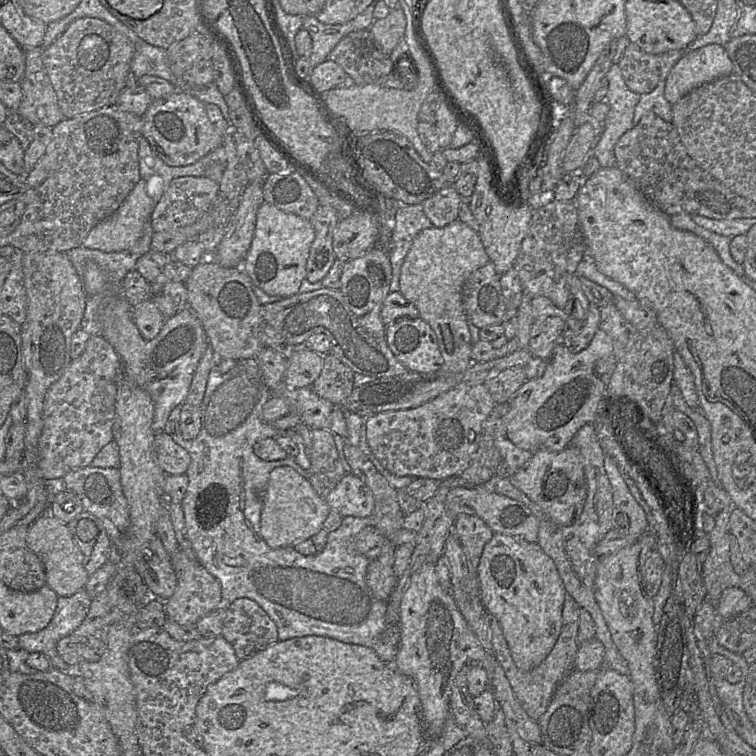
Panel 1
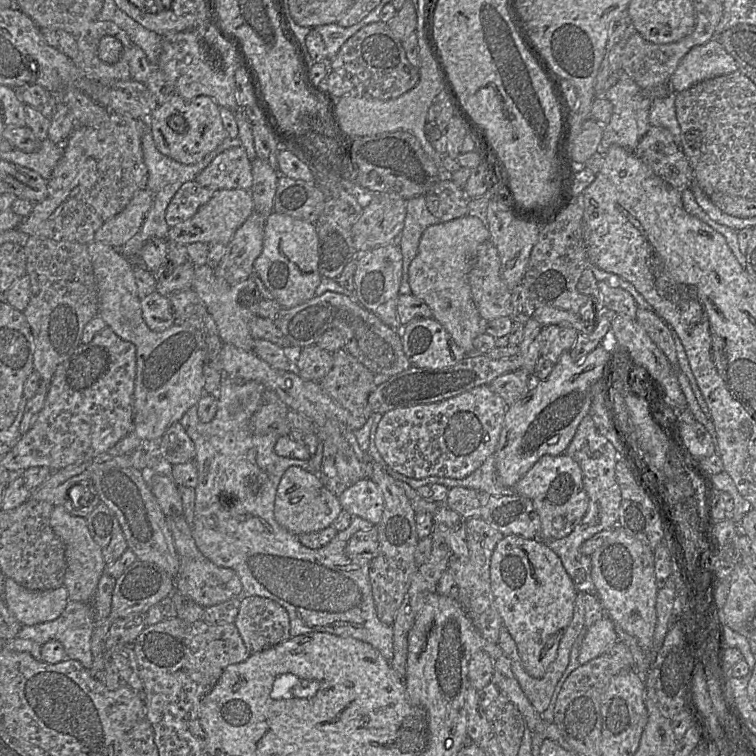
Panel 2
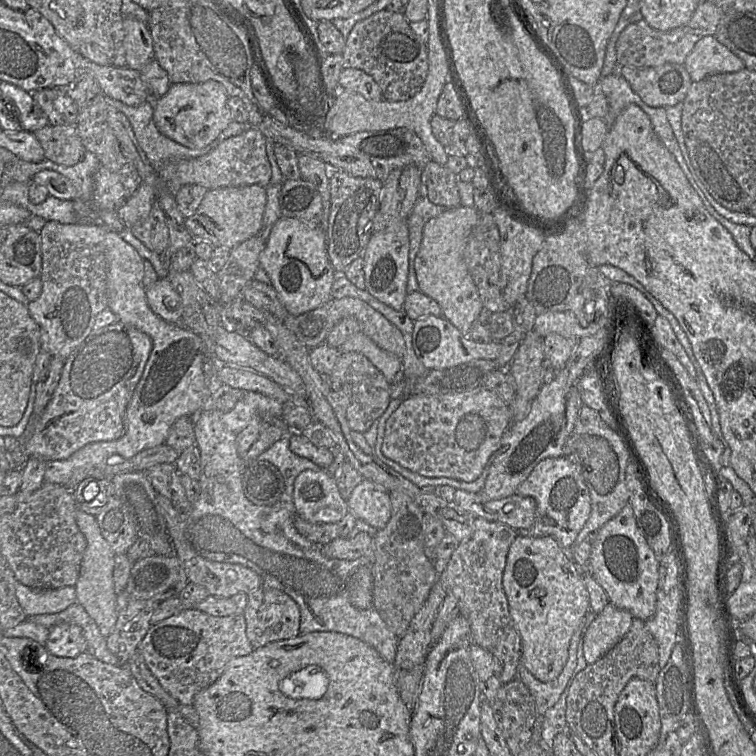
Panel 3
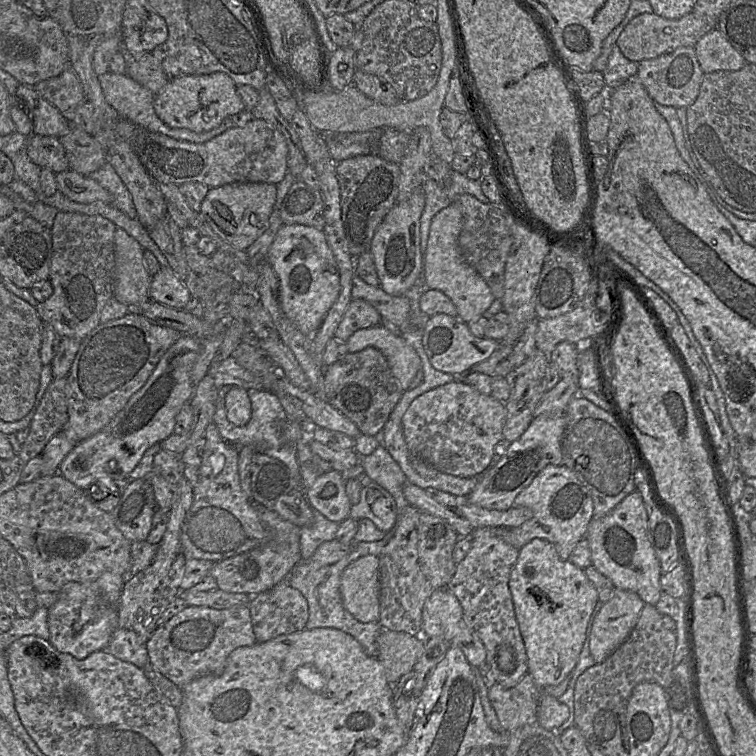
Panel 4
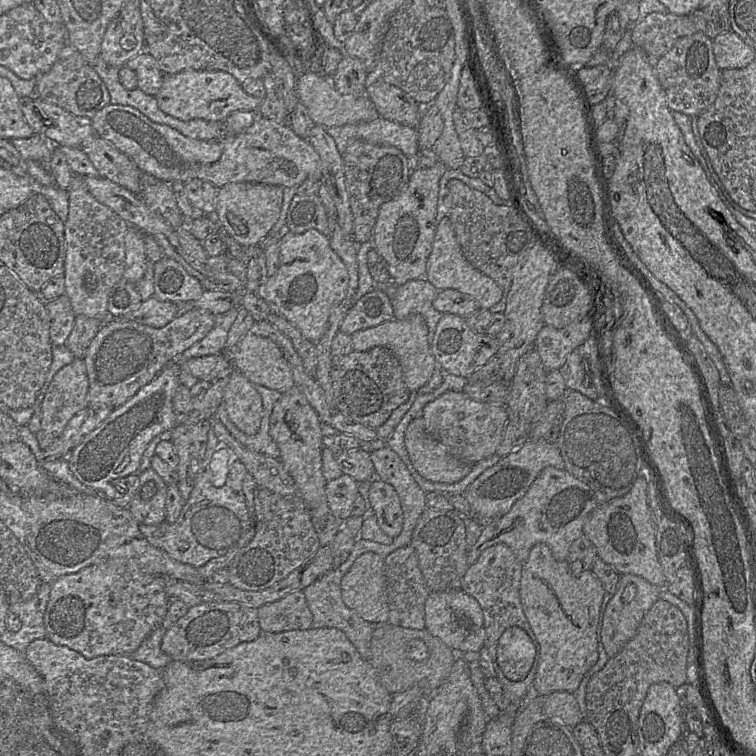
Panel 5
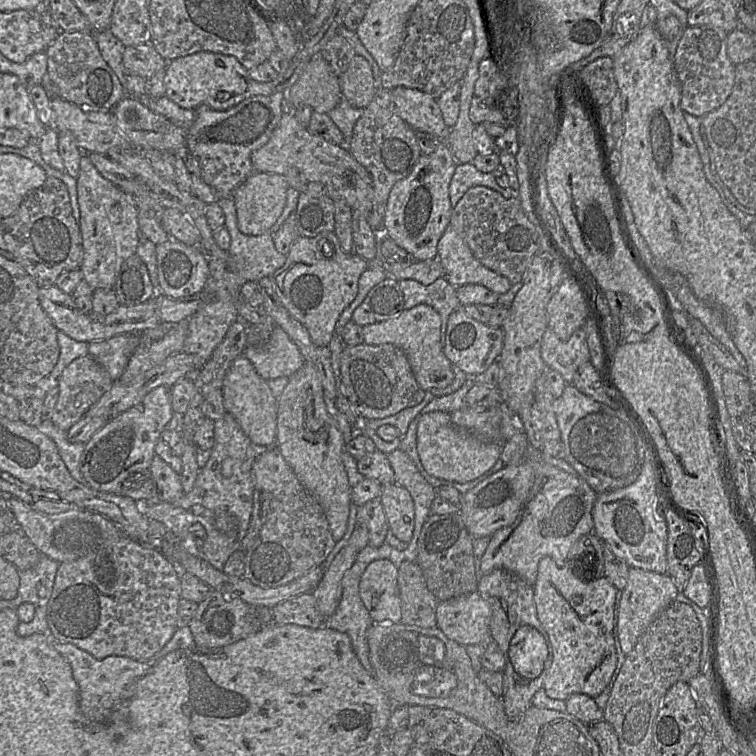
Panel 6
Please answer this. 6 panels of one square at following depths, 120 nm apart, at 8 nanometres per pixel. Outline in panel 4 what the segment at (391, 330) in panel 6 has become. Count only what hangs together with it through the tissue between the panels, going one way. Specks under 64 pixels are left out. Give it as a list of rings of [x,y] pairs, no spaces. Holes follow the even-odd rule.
[[[381,323],[357,330],[346,341],[346,345],[348,353],[355,353],[367,347],[380,350],[404,392],[409,390],[412,380],[421,370],[421,360],[414,348],[400,334],[392,333]]]

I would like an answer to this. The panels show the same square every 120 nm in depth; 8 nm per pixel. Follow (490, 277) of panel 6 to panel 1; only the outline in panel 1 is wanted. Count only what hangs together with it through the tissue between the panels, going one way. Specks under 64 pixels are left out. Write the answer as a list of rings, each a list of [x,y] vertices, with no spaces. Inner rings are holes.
[[[459,219],[441,228],[432,226],[420,231],[404,259],[399,292],[416,306],[419,318],[434,330],[443,357],[440,371],[460,373],[472,363],[473,345],[462,290],[468,277],[489,261],[479,233]]]

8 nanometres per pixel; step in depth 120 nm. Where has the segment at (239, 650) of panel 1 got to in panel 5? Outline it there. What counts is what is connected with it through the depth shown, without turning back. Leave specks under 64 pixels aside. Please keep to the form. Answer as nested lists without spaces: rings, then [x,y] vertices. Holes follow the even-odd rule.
[[[303,591],[289,593],[283,598],[257,609],[262,632],[280,633],[311,628],[312,613]]]

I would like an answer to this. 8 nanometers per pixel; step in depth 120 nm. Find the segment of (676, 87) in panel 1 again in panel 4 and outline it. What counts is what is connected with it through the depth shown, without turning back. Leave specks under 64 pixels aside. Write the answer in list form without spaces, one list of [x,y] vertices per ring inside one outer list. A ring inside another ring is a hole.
[[[716,28],[705,34],[694,48],[705,74],[716,71],[738,71],[746,65],[744,57]]]

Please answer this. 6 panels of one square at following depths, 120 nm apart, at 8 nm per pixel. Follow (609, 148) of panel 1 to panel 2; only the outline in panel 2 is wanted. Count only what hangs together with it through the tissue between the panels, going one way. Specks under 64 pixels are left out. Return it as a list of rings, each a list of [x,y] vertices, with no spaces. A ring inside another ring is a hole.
[[[622,69],[617,71],[619,72],[617,83],[606,90],[606,99],[612,103],[613,112],[610,121],[606,125],[602,125],[604,126],[603,135],[598,147],[601,154],[605,154],[612,145],[618,145],[634,152],[639,141],[651,126],[649,122],[651,98]]]

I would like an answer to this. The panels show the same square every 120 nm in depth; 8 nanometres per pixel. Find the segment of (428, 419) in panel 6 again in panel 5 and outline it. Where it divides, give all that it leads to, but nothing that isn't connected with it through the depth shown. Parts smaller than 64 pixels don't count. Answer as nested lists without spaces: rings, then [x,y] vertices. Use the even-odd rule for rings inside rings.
[[[421,415],[408,425],[405,446],[413,467],[431,482],[458,482],[470,472],[473,465],[452,455],[442,443],[429,435]]]

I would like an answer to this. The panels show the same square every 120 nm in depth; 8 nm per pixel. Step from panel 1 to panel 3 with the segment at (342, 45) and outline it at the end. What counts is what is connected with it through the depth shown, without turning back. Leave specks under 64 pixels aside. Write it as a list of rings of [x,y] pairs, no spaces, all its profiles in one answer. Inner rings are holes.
[[[381,10],[356,23],[346,37],[343,69],[355,68],[370,75],[379,85],[383,99],[405,101],[418,93],[428,71],[428,48],[410,28],[403,12]]]

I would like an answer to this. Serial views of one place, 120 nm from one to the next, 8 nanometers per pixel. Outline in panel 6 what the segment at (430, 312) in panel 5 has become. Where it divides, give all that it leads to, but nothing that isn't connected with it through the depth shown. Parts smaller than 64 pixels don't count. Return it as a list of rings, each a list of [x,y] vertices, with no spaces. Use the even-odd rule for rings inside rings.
[[[444,277],[436,279],[429,285],[423,285],[413,279],[402,279],[398,281],[404,296],[404,310],[409,310],[419,304],[425,304],[438,312],[441,317],[441,334],[443,336],[444,345],[448,318],[453,311],[461,307],[460,301],[456,295],[456,287],[451,285]]]

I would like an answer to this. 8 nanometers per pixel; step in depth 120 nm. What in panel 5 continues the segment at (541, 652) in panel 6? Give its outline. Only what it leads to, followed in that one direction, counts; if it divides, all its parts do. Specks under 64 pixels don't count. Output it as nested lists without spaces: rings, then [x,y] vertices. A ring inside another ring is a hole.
[[[518,626],[507,628],[498,640],[497,662],[504,676],[511,681],[524,679],[531,671],[536,656],[536,644]]]

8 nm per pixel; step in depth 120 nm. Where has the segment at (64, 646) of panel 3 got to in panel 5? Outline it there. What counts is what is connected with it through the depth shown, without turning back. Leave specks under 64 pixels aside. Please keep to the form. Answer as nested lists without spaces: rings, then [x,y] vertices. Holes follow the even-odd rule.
[[[108,559],[108,560],[105,560],[101,563],[85,567],[85,568],[81,569],[80,571],[76,572],[76,573],[63,575],[51,584],[50,597],[49,597],[48,605],[46,607],[46,611],[45,611],[45,615],[44,615],[44,624],[45,624],[45,628],[46,628],[46,631],[47,631],[47,638],[56,645],[66,646],[66,647],[80,653],[81,655],[83,655],[87,659],[92,659],[92,658],[100,656],[100,655],[130,655],[132,652],[134,652],[141,645],[141,643],[155,629],[157,629],[161,625],[163,618],[165,617],[165,615],[167,613],[168,606],[169,606],[169,603],[170,603],[171,600],[169,599],[167,592],[166,592],[166,580],[177,580],[177,579],[168,579],[167,577],[155,576],[155,575],[152,575],[152,574],[149,574],[149,573],[142,572],[140,570],[139,566],[136,564],[136,562],[127,561],[126,559]]]

